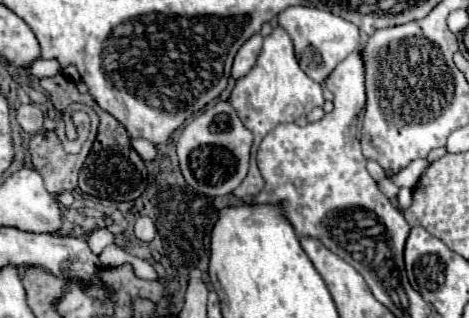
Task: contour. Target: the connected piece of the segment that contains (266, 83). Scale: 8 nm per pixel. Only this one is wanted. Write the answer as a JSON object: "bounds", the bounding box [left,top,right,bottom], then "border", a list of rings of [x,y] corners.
{"bounds":[230,27,324,201],"border":[[[276,27],[274,33],[264,39],[262,53],[258,55],[258,61],[252,67],[252,71],[246,77],[236,81],[230,101],[236,107],[242,123],[256,135],[254,145],[252,145],[250,171],[248,171],[246,179],[234,189],[234,197],[246,201],[246,197],[256,195],[264,187],[264,179],[256,167],[256,149],[258,149],[260,141],[264,139],[264,135],[268,135],[280,123],[294,123],[298,117],[308,115],[314,107],[322,107],[324,97],[322,97],[322,85],[316,83],[314,79],[310,79],[298,67],[298,61],[294,59],[294,49],[292,49],[292,43],[290,43],[290,37],[286,35],[286,31],[282,31],[282,27]]]}

